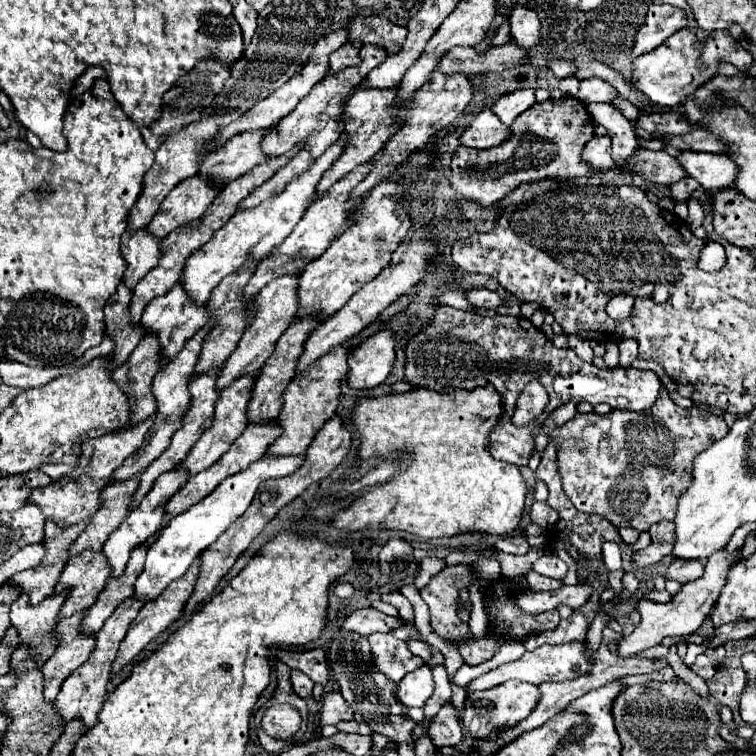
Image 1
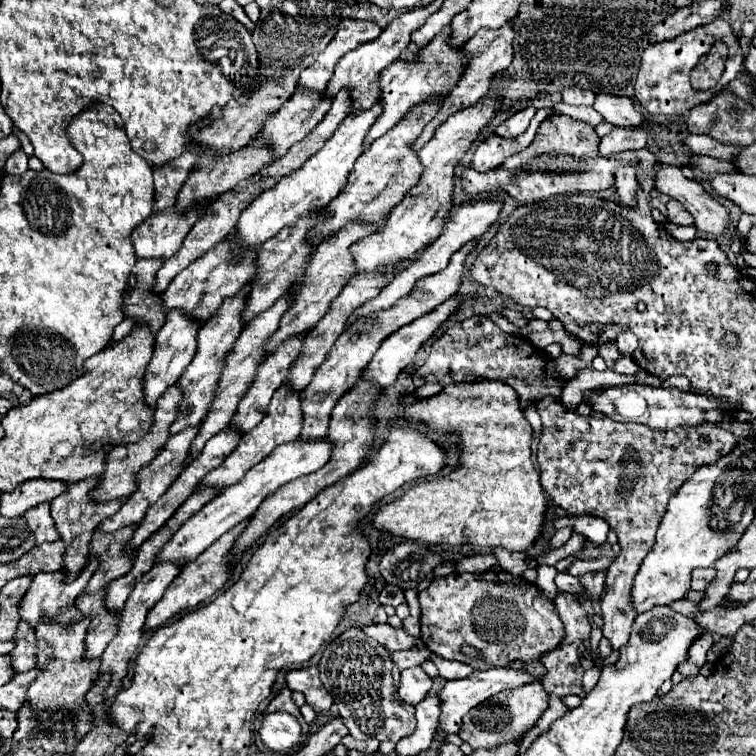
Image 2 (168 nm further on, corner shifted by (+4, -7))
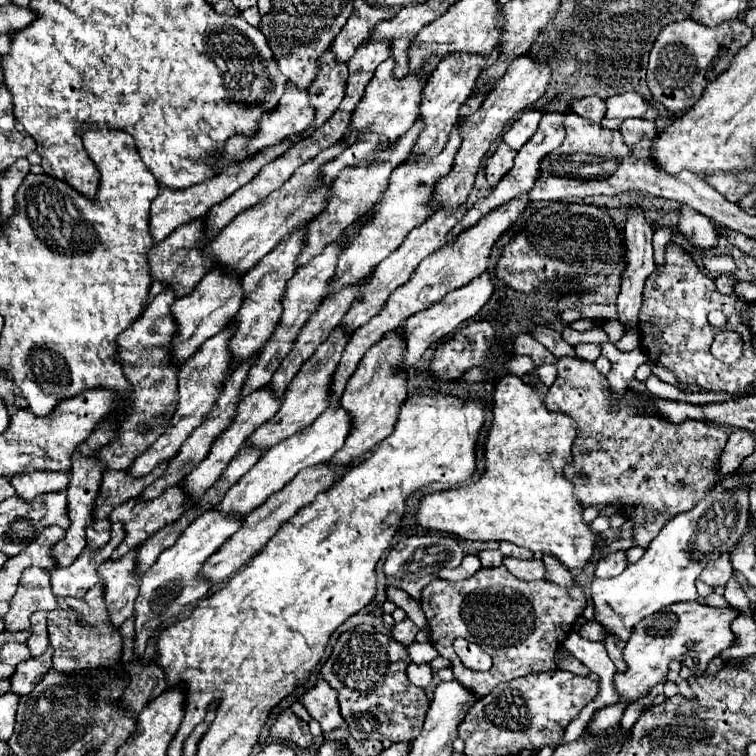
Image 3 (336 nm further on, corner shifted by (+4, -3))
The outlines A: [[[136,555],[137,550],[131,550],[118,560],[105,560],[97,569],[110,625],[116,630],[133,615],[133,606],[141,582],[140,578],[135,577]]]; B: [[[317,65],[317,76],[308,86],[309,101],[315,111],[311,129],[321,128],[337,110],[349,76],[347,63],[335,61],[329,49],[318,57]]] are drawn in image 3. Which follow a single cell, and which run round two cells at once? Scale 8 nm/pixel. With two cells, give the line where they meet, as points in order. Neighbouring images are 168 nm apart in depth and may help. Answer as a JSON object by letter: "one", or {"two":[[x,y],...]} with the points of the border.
{"A":"one","B":"one"}

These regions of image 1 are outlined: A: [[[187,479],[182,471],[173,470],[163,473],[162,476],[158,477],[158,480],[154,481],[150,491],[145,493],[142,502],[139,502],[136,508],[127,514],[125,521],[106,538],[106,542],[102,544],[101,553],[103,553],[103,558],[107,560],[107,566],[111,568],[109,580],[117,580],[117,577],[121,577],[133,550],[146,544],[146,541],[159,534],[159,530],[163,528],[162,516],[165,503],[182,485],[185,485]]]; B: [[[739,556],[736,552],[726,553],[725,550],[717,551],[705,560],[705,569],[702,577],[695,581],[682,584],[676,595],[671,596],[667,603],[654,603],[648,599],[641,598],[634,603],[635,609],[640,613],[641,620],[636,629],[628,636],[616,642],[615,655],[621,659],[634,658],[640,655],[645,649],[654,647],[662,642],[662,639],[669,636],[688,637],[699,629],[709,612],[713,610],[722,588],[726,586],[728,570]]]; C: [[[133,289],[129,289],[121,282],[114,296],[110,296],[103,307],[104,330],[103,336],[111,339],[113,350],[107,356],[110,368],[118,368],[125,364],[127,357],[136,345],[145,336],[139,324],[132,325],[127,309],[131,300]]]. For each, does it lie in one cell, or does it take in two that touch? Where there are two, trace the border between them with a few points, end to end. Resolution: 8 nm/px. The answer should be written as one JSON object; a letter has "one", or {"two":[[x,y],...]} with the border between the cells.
{"A":"one","B":"one","C":"one"}

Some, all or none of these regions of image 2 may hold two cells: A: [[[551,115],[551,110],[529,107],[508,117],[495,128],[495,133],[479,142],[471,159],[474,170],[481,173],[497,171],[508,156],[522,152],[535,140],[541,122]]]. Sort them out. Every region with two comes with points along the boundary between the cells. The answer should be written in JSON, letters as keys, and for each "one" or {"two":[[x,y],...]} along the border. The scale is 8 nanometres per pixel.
{"A":{"two":[[537,110],[525,130],[516,137],[503,138],[495,134]]}}

